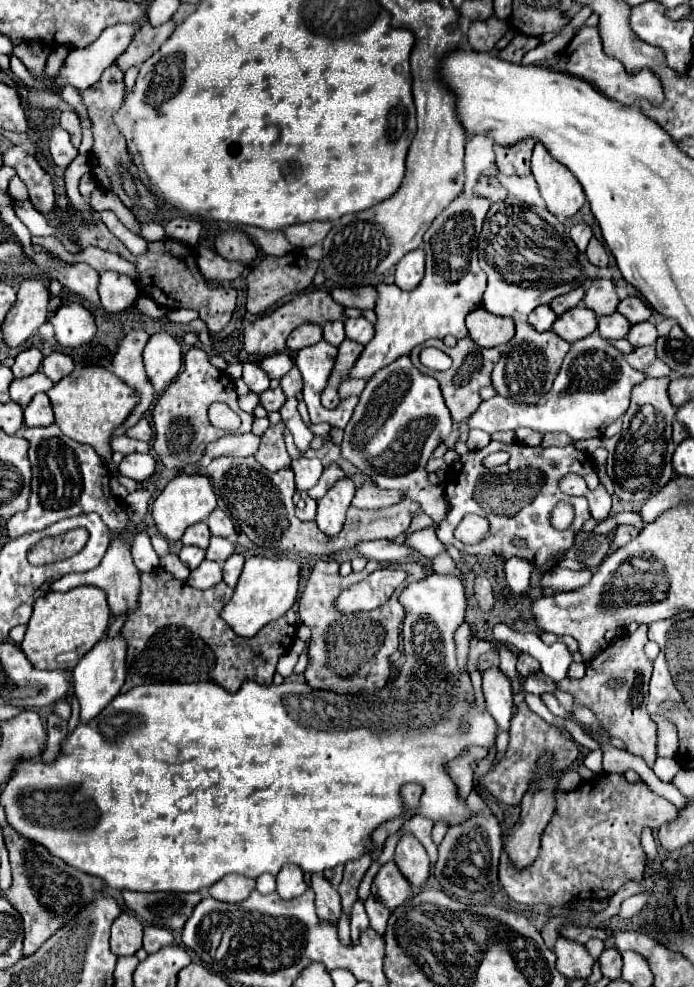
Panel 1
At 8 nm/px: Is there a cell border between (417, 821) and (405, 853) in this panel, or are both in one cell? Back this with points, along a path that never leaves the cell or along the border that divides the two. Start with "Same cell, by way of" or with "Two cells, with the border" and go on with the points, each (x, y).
Two cells, with the border (398, 838), (404, 832), (416, 834), (417, 839), (422, 841), (427, 850), (432, 869)

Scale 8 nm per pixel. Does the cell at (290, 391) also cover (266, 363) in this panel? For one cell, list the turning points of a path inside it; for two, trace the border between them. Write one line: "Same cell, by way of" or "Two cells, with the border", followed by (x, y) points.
Two cells, with the border (280, 379), (282, 376), (285, 376), (287, 373), (289, 373), (289, 371), (293, 368), (293, 365), (295, 364)

